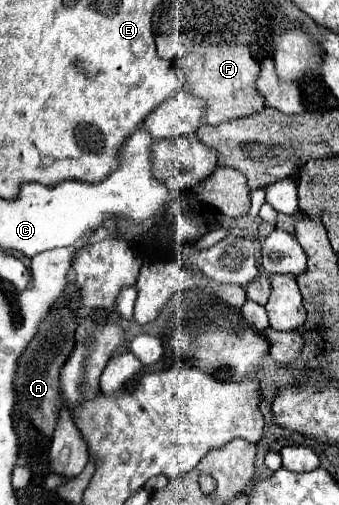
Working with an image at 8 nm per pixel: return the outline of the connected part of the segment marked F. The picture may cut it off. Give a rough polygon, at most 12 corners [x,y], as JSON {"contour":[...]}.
{"contour":[[243,45],[175,59],[207,125],[257,115],[261,67]]}

